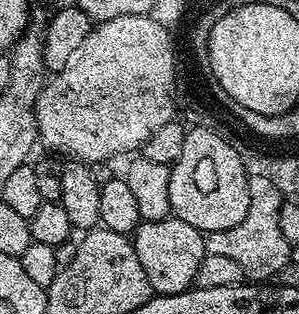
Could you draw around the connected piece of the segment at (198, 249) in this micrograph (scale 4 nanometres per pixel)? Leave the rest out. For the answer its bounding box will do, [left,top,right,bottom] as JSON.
[131,217,206,295]

